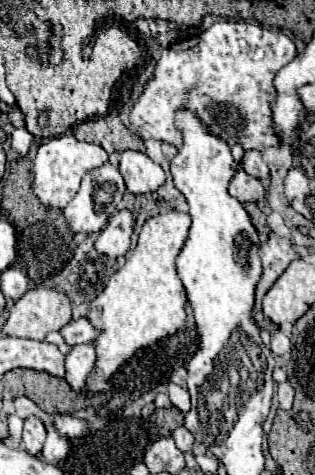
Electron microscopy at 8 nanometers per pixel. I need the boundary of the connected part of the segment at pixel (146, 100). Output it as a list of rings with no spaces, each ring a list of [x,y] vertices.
[[[218,21],[210,29],[180,39],[162,51],[152,77],[130,109],[130,123],[144,141],[156,139],[180,147],[182,133],[174,117],[176,111],[188,109],[230,147],[238,143],[244,151],[264,151],[270,145],[280,145],[278,127],[272,121],[274,77],[294,57],[294,41],[280,31],[262,29],[256,23]]]

